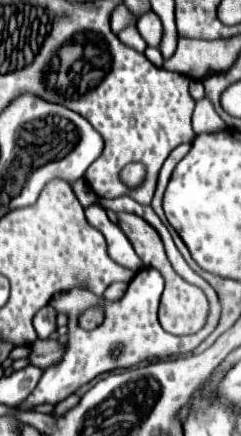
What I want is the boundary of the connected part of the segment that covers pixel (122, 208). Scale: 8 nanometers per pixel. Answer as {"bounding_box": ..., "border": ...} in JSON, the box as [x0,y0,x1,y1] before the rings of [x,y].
{"bounding_box":[18,196,222,410],"border":[[[120,196],[120,198],[114,198],[114,200],[98,200],[98,202],[102,204],[102,208],[108,208],[108,210],[114,210],[114,212],[136,214],[136,216],[144,218],[152,228],[156,228],[156,232],[160,234],[160,238],[164,242],[168,260],[180,260],[180,276],[186,282],[190,282],[190,284],[194,284],[194,286],[198,286],[198,288],[202,288],[206,292],[206,296],[210,300],[208,322],[206,322],[206,326],[200,332],[190,334],[190,336],[168,334],[160,326],[158,316],[156,316],[158,314],[160,296],[162,296],[162,290],[164,290],[164,278],[154,268],[140,270],[132,278],[132,282],[130,282],[124,298],[120,298],[116,302],[106,302],[106,318],[102,322],[102,326],[98,326],[94,330],[82,330],[77,320],[84,310],[99,305],[101,298],[98,298],[90,290],[86,290],[86,288],[74,288],[68,290],[68,292],[60,292],[58,296],[54,296],[50,300],[50,304],[56,308],[56,312],[64,312],[68,316],[68,344],[66,344],[66,352],[64,352],[64,356],[62,356],[60,362],[44,368],[44,374],[42,374],[36,390],[18,406],[20,410],[30,410],[32,406],[38,406],[38,404],[44,404],[44,402],[58,404],[64,398],[68,398],[70,394],[74,394],[82,384],[88,384],[90,380],[94,380],[98,374],[104,374],[104,372],[112,372],[112,370],[118,370],[118,368],[132,368],[132,366],[136,366],[140,362],[146,362],[146,360],[158,360],[158,358],[188,354],[188,352],[192,352],[216,328],[216,324],[220,320],[222,306],[220,306],[220,300],[216,296],[216,290],[186,264],[186,260],[178,252],[176,244],[172,242],[172,236],[170,236],[168,228],[154,214],[152,206],[138,204],[130,196]]]}

